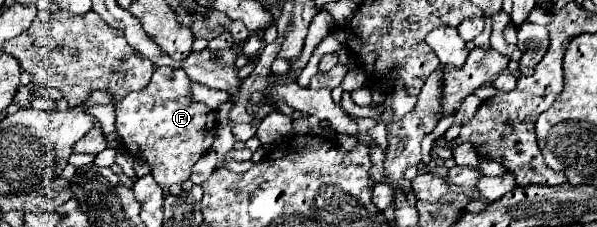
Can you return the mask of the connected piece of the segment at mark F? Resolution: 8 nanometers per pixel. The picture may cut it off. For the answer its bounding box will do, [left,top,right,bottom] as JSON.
[115,67,215,189]

